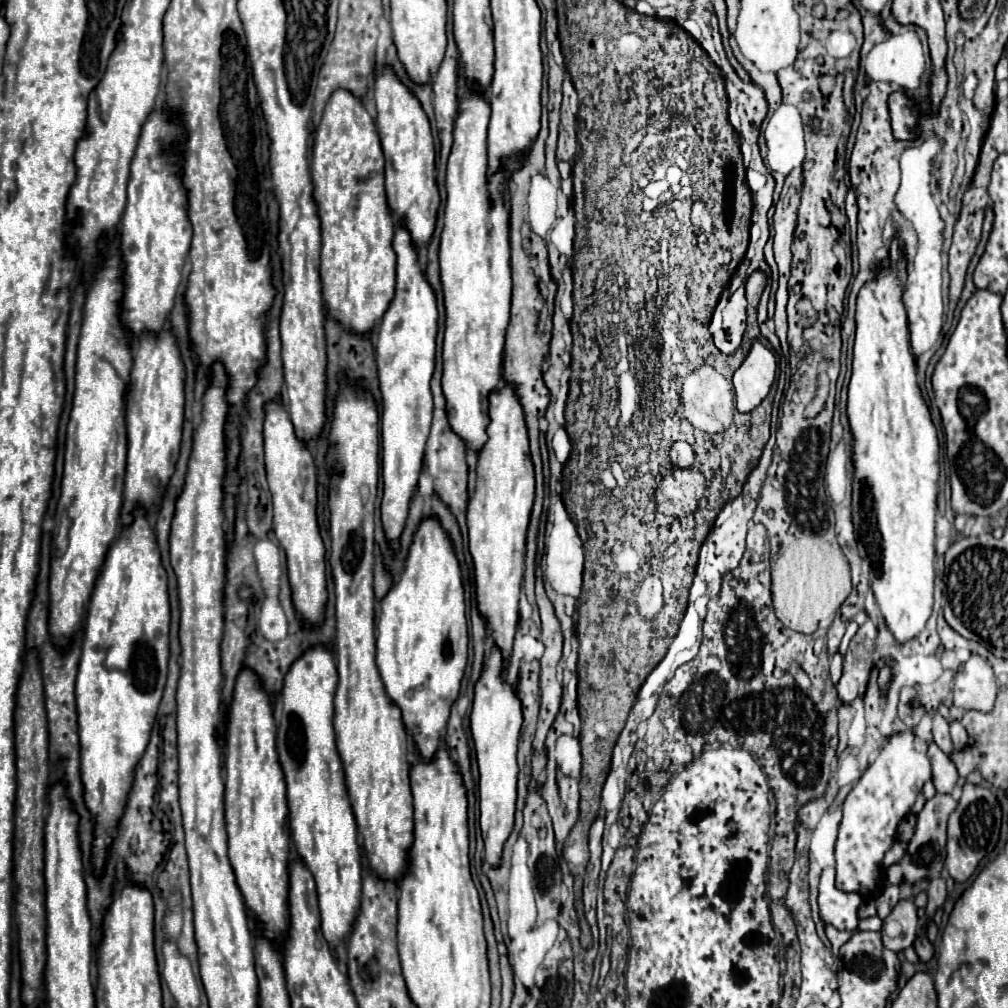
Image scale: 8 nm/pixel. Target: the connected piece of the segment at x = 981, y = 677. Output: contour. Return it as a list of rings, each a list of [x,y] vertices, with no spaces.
[[[973,654],[965,664],[959,666],[953,686],[953,704],[963,710],[989,712],[999,692],[993,668],[979,656]]]

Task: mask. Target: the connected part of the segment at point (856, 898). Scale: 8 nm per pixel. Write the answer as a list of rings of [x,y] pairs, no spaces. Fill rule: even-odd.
[[[835,866],[823,870],[819,884],[819,910],[823,922],[833,924],[837,930],[855,930],[861,904],[863,896],[859,896],[859,892],[839,892],[839,888],[835,888]]]

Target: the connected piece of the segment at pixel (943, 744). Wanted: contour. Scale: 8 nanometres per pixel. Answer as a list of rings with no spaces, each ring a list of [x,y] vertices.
[[[935,712],[933,714],[933,740],[935,744],[947,752],[947,754],[955,754],[955,752],[961,752],[957,748],[951,748],[951,736],[949,736],[949,722],[939,714]]]

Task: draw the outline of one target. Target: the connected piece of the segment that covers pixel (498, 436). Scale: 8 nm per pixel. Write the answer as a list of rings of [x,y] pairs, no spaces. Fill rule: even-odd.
[[[503,384],[495,388],[489,396],[489,426],[487,426],[487,442],[477,454],[475,462],[475,488],[467,506],[467,528],[469,528],[469,550],[475,562],[475,582],[477,582],[477,604],[483,618],[493,628],[493,642],[501,648],[505,664],[513,648],[515,626],[519,620],[519,588],[525,570],[525,538],[527,524],[535,498],[535,474],[529,454],[529,436],[527,422],[523,420],[523,406],[519,404],[519,396],[515,396],[515,388],[511,384]]]

